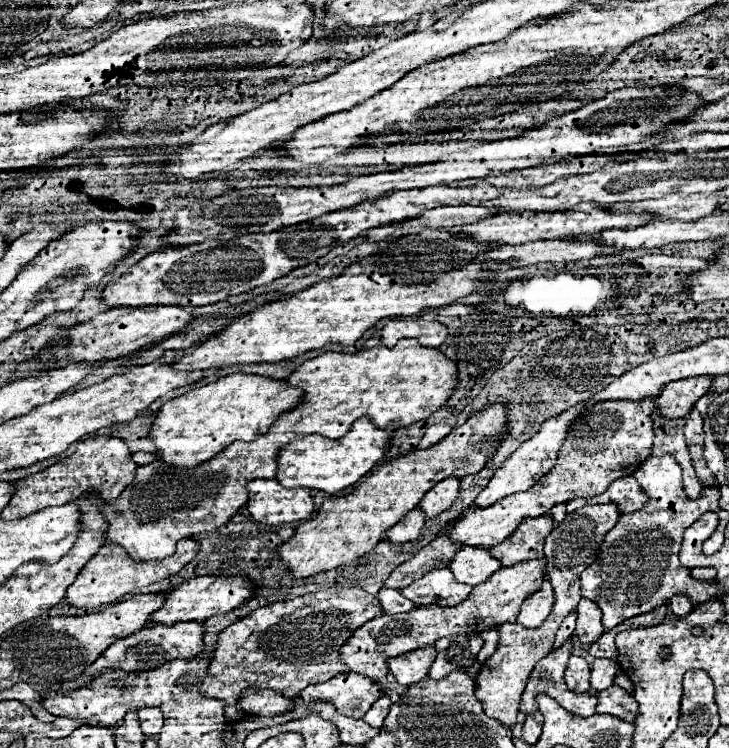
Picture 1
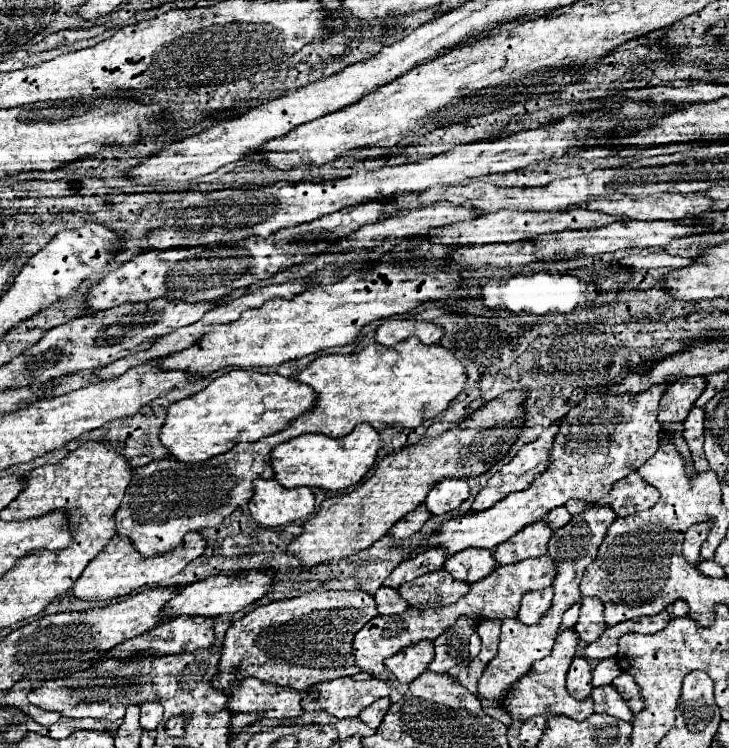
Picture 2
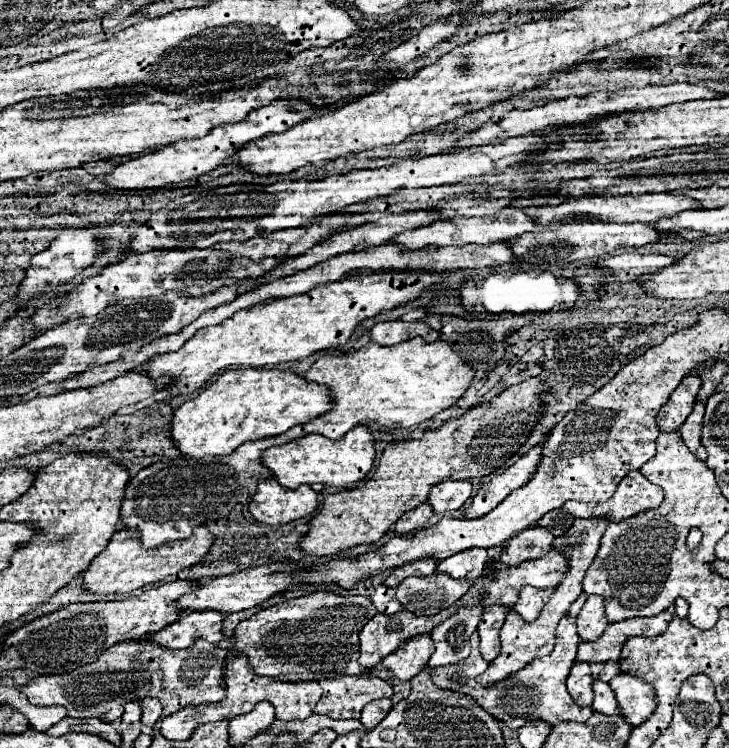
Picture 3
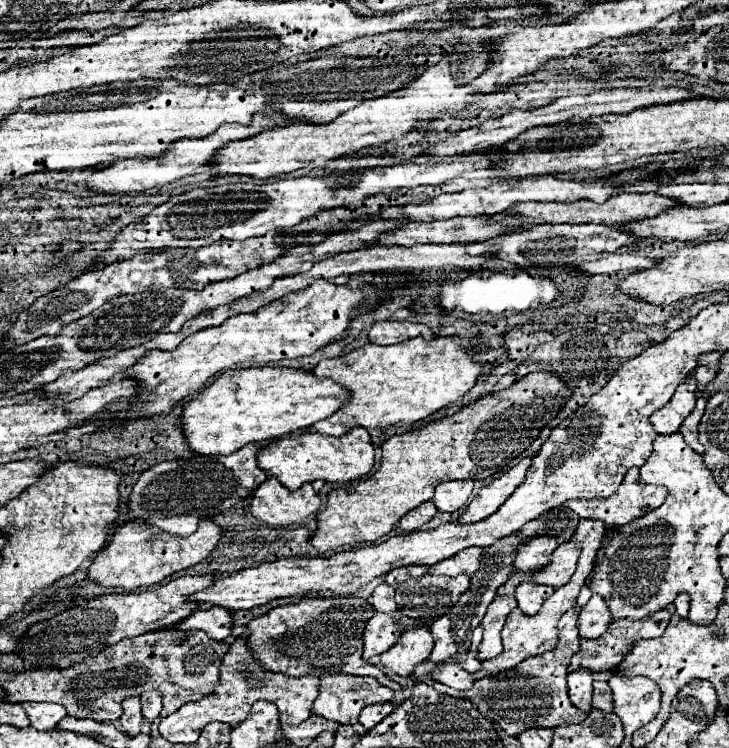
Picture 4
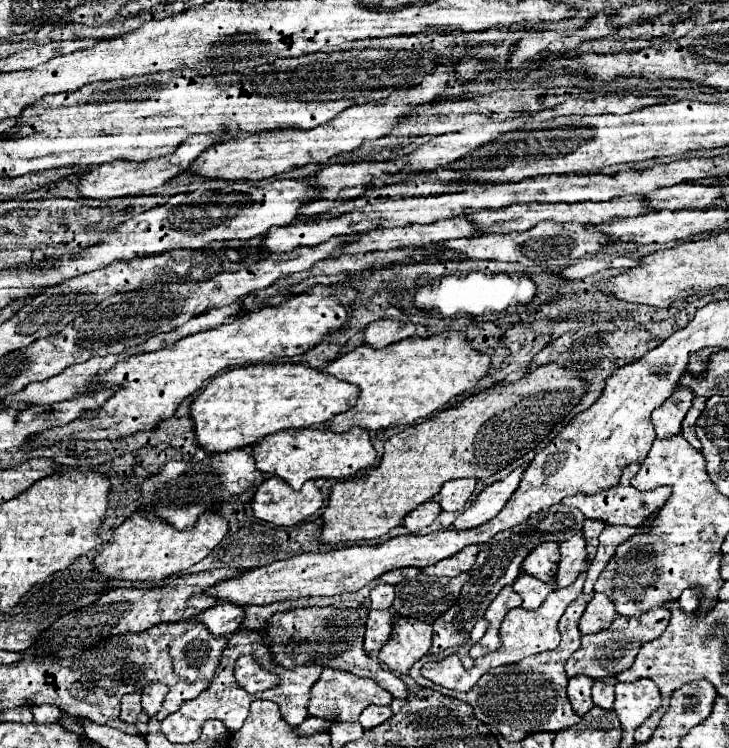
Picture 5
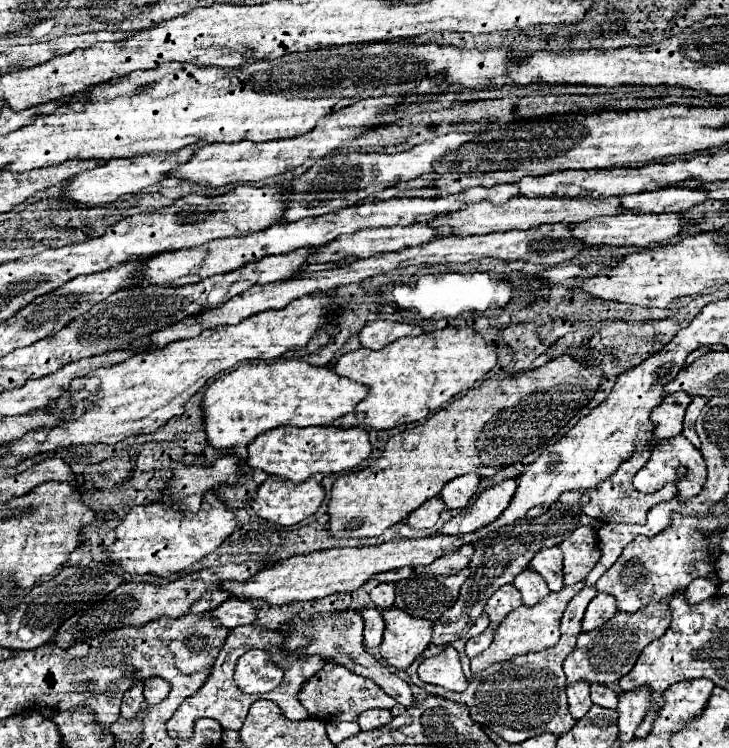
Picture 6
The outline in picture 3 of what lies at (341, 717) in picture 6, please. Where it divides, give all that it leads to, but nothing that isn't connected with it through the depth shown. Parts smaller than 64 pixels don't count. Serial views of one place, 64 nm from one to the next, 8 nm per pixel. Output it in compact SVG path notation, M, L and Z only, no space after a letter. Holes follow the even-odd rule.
M360 674L360 676L336 676L336 678L320 678L318 680L322 686L322 698L316 704L314 712L316 714L326 714L328 718L358 718L362 708L372 702L378 700L382 696L392 696L394 690L388 682L384 682L382 678L374 676L374 674Z

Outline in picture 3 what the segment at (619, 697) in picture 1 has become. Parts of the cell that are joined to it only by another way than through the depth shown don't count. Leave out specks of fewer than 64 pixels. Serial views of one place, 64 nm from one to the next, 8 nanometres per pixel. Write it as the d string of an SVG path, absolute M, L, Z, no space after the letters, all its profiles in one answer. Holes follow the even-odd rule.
M600 680L594 682L594 702L592 702L592 708L596 712L602 712L602 714L620 716L618 704L616 704L616 698L614 698L614 692L612 692L610 684L600 682Z

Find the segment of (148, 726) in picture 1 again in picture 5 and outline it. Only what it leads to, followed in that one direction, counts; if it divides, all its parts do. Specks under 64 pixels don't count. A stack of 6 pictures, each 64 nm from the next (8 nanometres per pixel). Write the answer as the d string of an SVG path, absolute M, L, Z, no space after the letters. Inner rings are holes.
M152 682L148 684L148 688L142 690L142 706L148 716L154 716L160 710L160 704L164 702L166 694L168 694L168 686L162 682Z

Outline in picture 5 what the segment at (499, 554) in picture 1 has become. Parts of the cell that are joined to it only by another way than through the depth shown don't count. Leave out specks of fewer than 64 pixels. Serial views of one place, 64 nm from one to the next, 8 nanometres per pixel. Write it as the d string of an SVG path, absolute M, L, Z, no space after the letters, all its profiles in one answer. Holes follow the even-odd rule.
M544 542L528 554L528 558L522 564L522 570L540 578L542 582L554 584L558 562L560 562L558 544L556 542Z

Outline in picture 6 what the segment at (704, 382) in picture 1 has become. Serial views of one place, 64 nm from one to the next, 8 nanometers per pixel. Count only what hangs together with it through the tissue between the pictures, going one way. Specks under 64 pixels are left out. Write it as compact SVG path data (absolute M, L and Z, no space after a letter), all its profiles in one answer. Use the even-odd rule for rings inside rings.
M676 392L672 396L666 396L662 404L658 404L656 410L650 414L650 422L654 424L654 438L664 440L678 436L682 432L682 418L690 404L690 396L684 392Z

